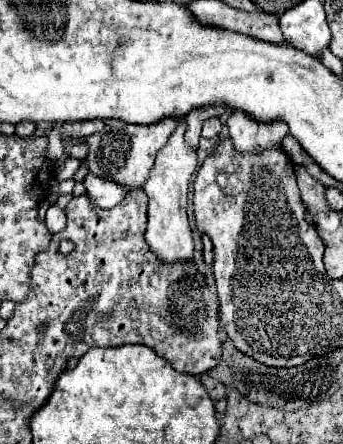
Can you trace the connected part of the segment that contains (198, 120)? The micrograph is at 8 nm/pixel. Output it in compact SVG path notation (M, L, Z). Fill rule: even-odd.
M205 105L205 107L197 107L197 109L191 109L189 115L185 117L187 121L187 131L185 131L185 139L189 145L193 145L193 149L197 149L197 141L201 137L201 125L205 119L209 117L217 117L217 115L223 115L225 113L225 105Z

